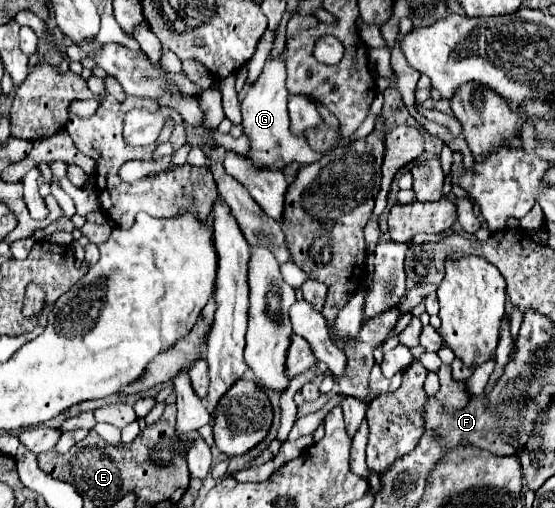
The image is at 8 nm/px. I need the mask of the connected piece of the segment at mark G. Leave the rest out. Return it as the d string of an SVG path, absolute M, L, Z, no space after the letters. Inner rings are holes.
M279 55L265 63L263 73L253 83L253 87L249 89L249 93L245 95L241 103L243 135L249 137L249 151L245 157L253 163L253 167L283 171L293 161L309 165L323 157L323 153L317 153L309 147L303 135L295 135L291 131L289 113L287 113L287 97L289 93L285 89L285 61L283 61L283 55Z

